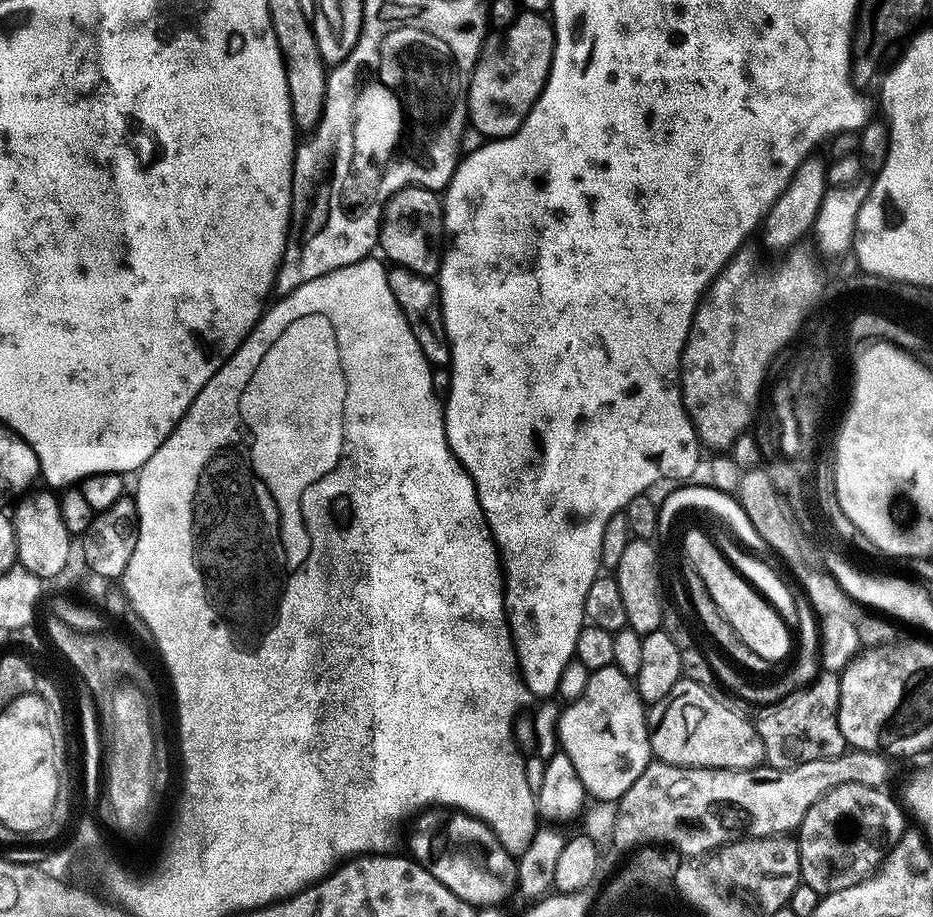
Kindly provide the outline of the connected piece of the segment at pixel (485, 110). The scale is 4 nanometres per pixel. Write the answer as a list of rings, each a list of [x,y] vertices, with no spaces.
[[[521,11],[511,26],[493,31],[480,49],[480,57],[476,59],[470,78],[468,118],[471,127],[478,129],[486,138],[499,138],[517,132],[546,86],[552,69],[555,45],[556,32],[552,28],[552,21],[539,12]]]

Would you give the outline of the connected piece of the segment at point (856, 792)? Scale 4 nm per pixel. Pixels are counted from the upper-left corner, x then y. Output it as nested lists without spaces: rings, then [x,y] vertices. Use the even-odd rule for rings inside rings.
[[[843,784],[818,798],[818,802],[806,810],[806,818],[802,818],[798,829],[800,878],[803,884],[825,897],[831,892],[846,890],[846,886],[858,886],[858,882],[870,879],[888,859],[888,853],[900,842],[900,835],[906,831],[905,809],[901,808],[896,805],[895,798],[888,790],[861,784]]]

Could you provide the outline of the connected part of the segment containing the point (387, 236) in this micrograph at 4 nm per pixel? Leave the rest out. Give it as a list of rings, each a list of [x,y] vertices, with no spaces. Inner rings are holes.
[[[404,188],[384,203],[384,219],[380,222],[379,251],[385,261],[419,276],[435,277],[444,259],[446,229],[441,197],[427,188]]]

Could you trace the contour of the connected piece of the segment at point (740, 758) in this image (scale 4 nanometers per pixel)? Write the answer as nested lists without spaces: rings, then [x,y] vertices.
[[[681,678],[674,686],[660,721],[650,728],[652,755],[661,764],[673,764],[679,768],[755,768],[764,760],[764,747],[756,733],[756,725],[740,712],[727,708],[720,696],[710,694],[698,682]]]

